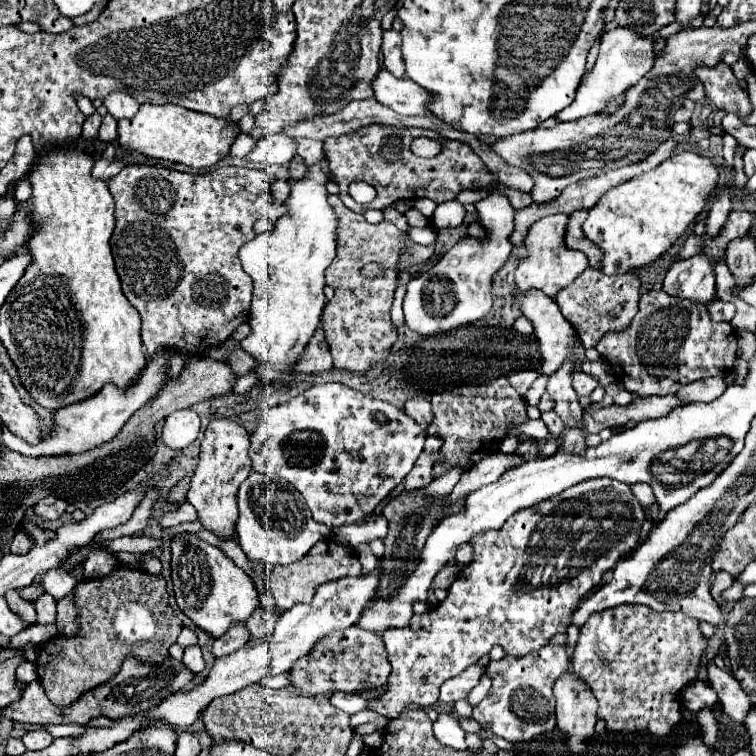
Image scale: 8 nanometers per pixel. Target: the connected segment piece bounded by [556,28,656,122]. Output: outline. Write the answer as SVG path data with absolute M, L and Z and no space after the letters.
M616 28L616 30L604 32L602 42L600 42L600 54L598 54L592 70L586 72L586 76L582 76L574 102L568 108L564 108L562 112L558 112L556 120L558 122L578 120L582 116L602 112L602 108L606 108L610 98L620 96L624 90L634 86L652 68L652 62L656 56L652 50L652 44L654 44L654 38L638 36L630 28Z

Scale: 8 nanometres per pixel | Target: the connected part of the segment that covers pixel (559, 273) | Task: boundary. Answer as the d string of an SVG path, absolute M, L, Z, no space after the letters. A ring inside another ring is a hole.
M554 214L548 218L542 218L538 222L534 222L524 238L524 246L526 246L526 258L522 258L518 262L518 268L514 272L514 280L516 286L522 290L528 288L538 288L548 296L556 296L556 292L564 286L568 286L582 270L588 268L588 258L584 252L578 250L570 250L564 242L566 236L566 224L568 224L568 214Z

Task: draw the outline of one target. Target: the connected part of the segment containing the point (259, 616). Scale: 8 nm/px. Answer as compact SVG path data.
M260 604L260 608L256 608L256 612L252 612L252 616L246 620L246 624L248 624L248 630L250 630L252 638L268 640L272 636L276 620L278 620L276 612L264 610L262 604Z

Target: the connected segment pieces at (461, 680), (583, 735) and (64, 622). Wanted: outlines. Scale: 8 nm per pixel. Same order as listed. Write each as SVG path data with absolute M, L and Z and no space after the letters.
M478 664L468 666L462 674L458 674L456 678L446 680L440 686L440 700L446 704L454 704L460 698L466 698L468 692L478 684L478 678L484 674L484 668Z
M572 670L564 672L554 686L558 728L568 734L572 752L582 752L584 742L594 734L598 700L592 690Z
M72 594L58 600L56 626L58 626L58 632L66 632L66 634L74 634L74 630L76 630L76 610L74 610L74 602L72 602Z

